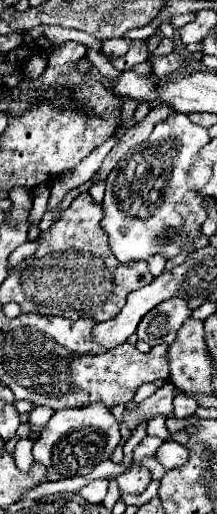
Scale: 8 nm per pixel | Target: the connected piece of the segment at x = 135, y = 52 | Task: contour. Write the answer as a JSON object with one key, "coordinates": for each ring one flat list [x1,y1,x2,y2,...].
{"coordinates":[[132,41,128,53,112,59,108,56,107,60,119,71,130,70,132,67,148,60,148,45,144,41]]}

